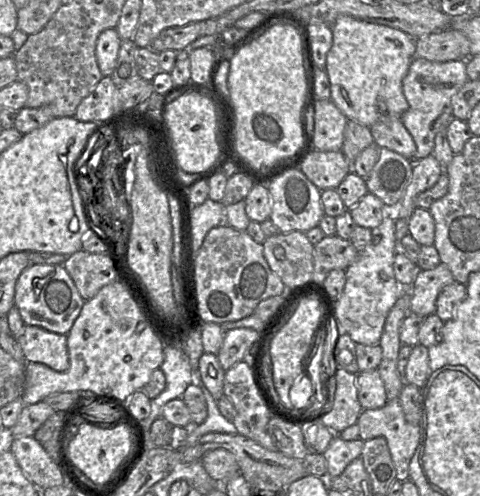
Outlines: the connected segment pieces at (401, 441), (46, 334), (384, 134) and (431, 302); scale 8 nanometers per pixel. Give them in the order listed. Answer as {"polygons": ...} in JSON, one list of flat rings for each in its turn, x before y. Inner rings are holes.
{"polygons":[[[399,398,388,400,383,407,378,409,362,410,357,425,359,427,359,439,362,441,373,438,384,438,386,440,396,469,396,480,409,480,409,464,419,443,420,425,413,425,405,419]],[[25,325,22,335,17,340,26,363,42,363,58,372,64,372,70,367,67,335]],[[381,115,370,127,370,132,379,147,386,147,409,160,414,159,416,144,400,117]],[[443,263,431,270,418,270,410,286,410,312,424,318,435,313,439,293,454,281]]]}

